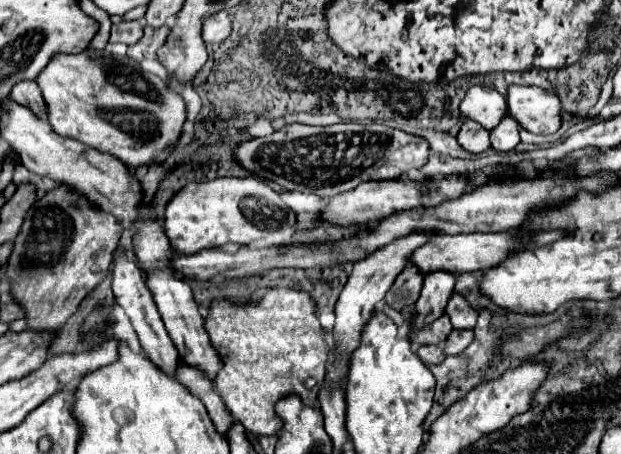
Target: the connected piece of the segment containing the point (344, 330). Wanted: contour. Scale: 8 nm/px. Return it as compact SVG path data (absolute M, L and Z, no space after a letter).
M413 232L405 238L399 238L399 240L393 240L381 248L377 248L375 252L371 252L365 260L359 260L355 262L353 266L353 272L337 300L337 306L335 306L335 328L333 328L333 340L335 340L335 366L331 370L331 380L333 382L339 382L339 386L343 386L343 378L345 378L345 362L347 362L347 354L359 344L357 338L361 338L361 328L365 326L365 322L371 318L375 306L379 300L385 298L387 290L391 288L393 280L397 278L397 274L409 264L409 254L417 248L417 246L423 246L423 242L429 242L429 238L433 238L435 234L431 232Z

